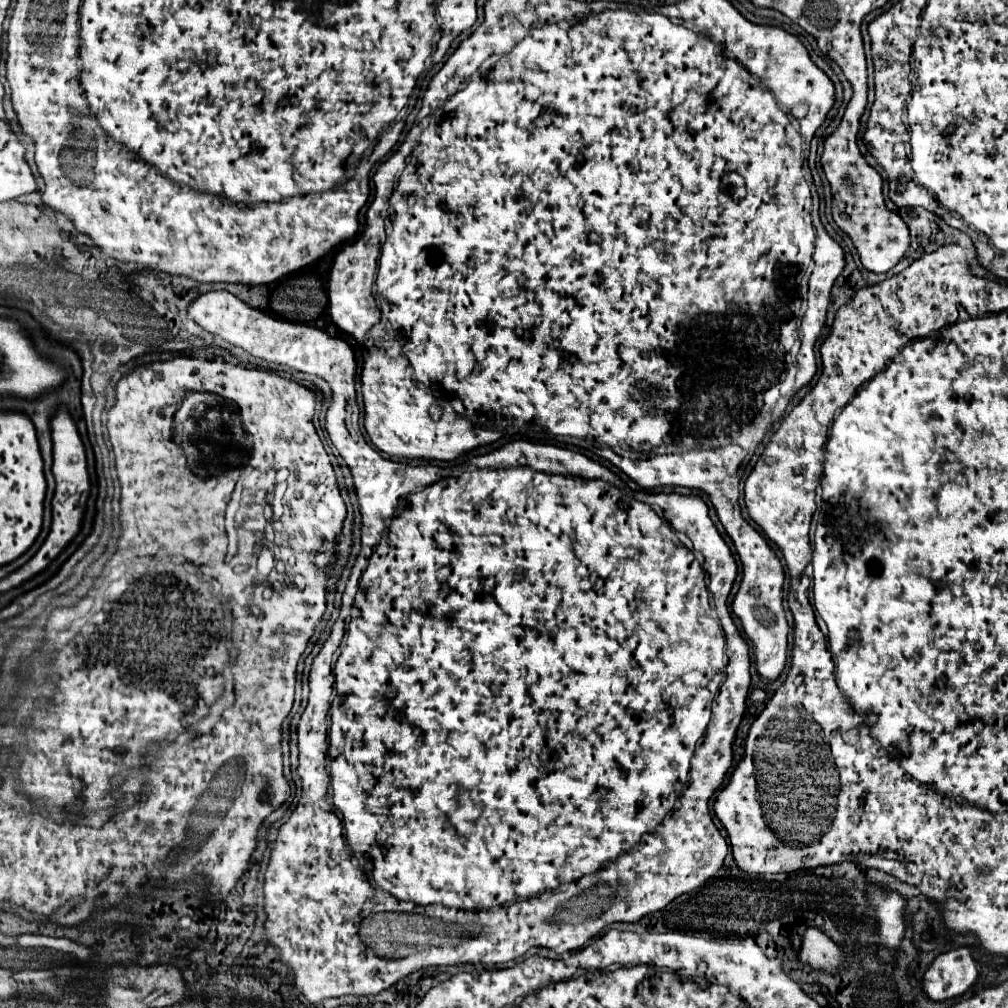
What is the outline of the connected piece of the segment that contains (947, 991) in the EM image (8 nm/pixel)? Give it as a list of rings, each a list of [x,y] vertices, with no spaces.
[[[957,948],[933,960],[923,976],[923,992],[933,1002],[961,996],[977,978],[977,964],[969,948]]]

